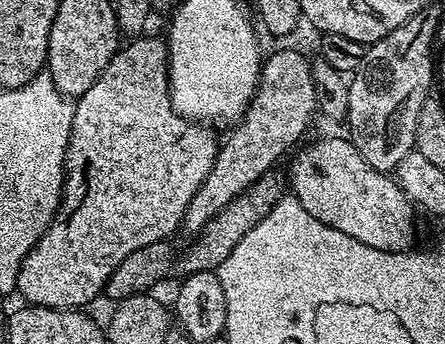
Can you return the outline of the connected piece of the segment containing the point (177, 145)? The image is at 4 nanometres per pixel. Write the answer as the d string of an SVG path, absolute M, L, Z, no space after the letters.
M136 37L131 41L125 42L116 52L116 56L102 69L98 81L86 89L76 100L74 109L74 125L68 138L68 148L66 149L66 161L64 162L64 195L60 199L60 207L56 210L56 216L52 218L52 224L42 233L42 237L36 243L34 249L30 249L28 256L20 262L18 269L18 281L16 282L16 291L21 295L25 304L34 307L58 307L61 309L84 309L87 303L95 295L99 296L103 292L106 281L110 273L134 249L142 249L146 245L163 243L183 224L186 205L190 205L190 197L198 193L198 185L206 181L206 173L216 160L218 150L218 135L211 126L203 123L193 123L191 119L182 117L174 109L174 105L168 96L168 48L165 40L144 39L145 37Z

